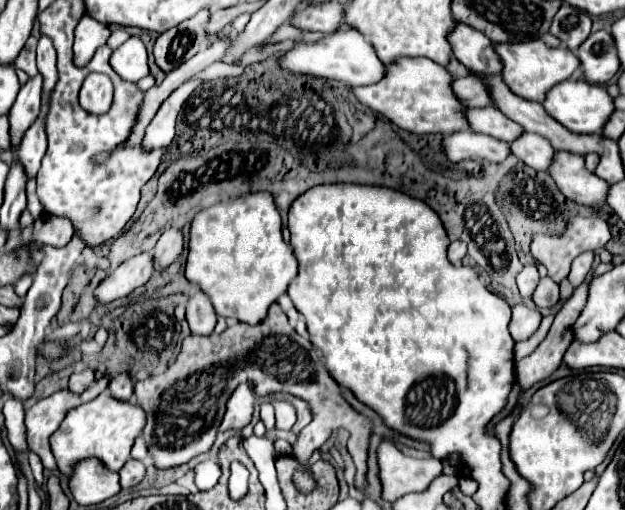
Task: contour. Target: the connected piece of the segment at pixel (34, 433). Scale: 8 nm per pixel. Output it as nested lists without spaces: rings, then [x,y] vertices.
[[[109,375],[97,379],[85,393],[81,395],[73,395],[67,389],[65,391],[57,391],[53,395],[49,395],[47,399],[41,399],[39,403],[35,403],[33,407],[29,407],[25,411],[25,427],[27,427],[27,443],[31,447],[31,451],[35,451],[45,469],[54,470],[57,468],[56,459],[51,453],[49,447],[49,437],[53,435],[53,431],[61,425],[61,421],[65,419],[65,415],[95,399],[99,393],[103,393],[109,385]]]

